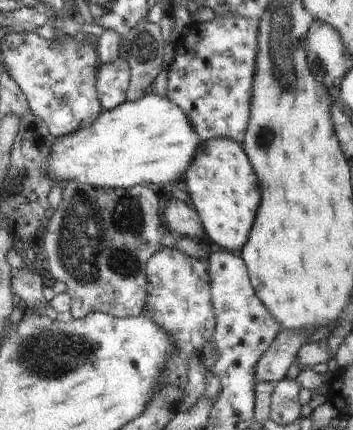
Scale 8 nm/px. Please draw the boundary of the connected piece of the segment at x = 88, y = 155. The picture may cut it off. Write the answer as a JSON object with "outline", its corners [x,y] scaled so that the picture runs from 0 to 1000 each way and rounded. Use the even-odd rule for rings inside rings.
{"outline":[[[428,207],[391,233],[354,235],[323,256],[292,256],[261,293],[156,323],[130,391],[153,426],[204,419],[283,437],[419,430],[448,440],[516,419],[564,340],[572,321],[527,265],[487,233]]]}

